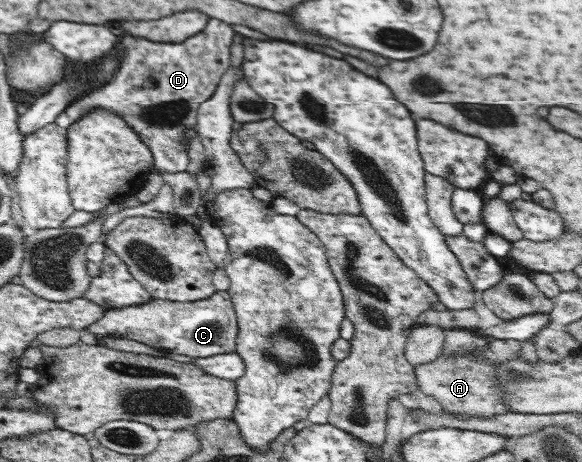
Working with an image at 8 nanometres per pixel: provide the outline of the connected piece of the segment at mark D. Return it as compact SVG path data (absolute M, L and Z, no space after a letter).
M211 18L202 32L181 43L152 42L146 38L132 37L128 34L120 36L115 48L123 54L122 66L114 72L114 78L104 83L102 87L88 90L80 100L70 105L62 114L58 114L54 123L67 129L84 114L92 112L94 108L110 109L110 112L120 116L126 124L130 125L130 128L134 129L134 132L138 133L140 139L146 142L148 149L154 155L153 170L156 173L184 172L188 164L188 146L184 143L185 130L196 128L198 107L214 94L222 80L222 75L228 71L230 46L236 33L232 25L226 24L223 20Z

